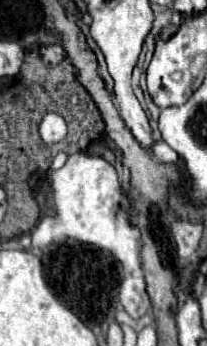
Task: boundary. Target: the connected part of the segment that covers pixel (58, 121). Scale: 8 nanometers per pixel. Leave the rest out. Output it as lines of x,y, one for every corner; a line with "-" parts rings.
49,112
43,116
43,120
39,124
39,136
45,144
55,144
65,138
65,126
67,126
67,122
63,120
63,116

